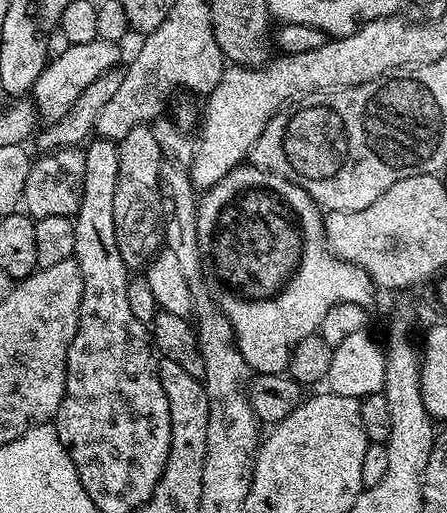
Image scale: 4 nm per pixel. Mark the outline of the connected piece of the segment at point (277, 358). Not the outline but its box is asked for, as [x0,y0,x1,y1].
[197,163,379,374]

